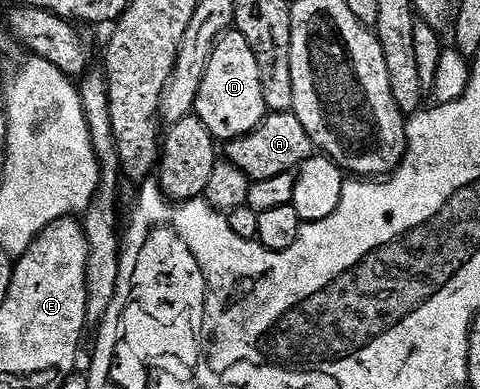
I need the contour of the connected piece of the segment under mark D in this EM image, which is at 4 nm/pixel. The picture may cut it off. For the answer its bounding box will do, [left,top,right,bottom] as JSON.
[193,31,267,143]

